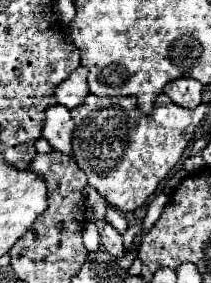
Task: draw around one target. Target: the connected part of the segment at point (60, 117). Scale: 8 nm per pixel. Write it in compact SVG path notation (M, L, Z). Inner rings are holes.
M55 105L55 107L47 109L47 121L43 127L43 137L49 141L49 145L55 151L71 155L73 127L75 127L75 123L73 123L67 107Z

